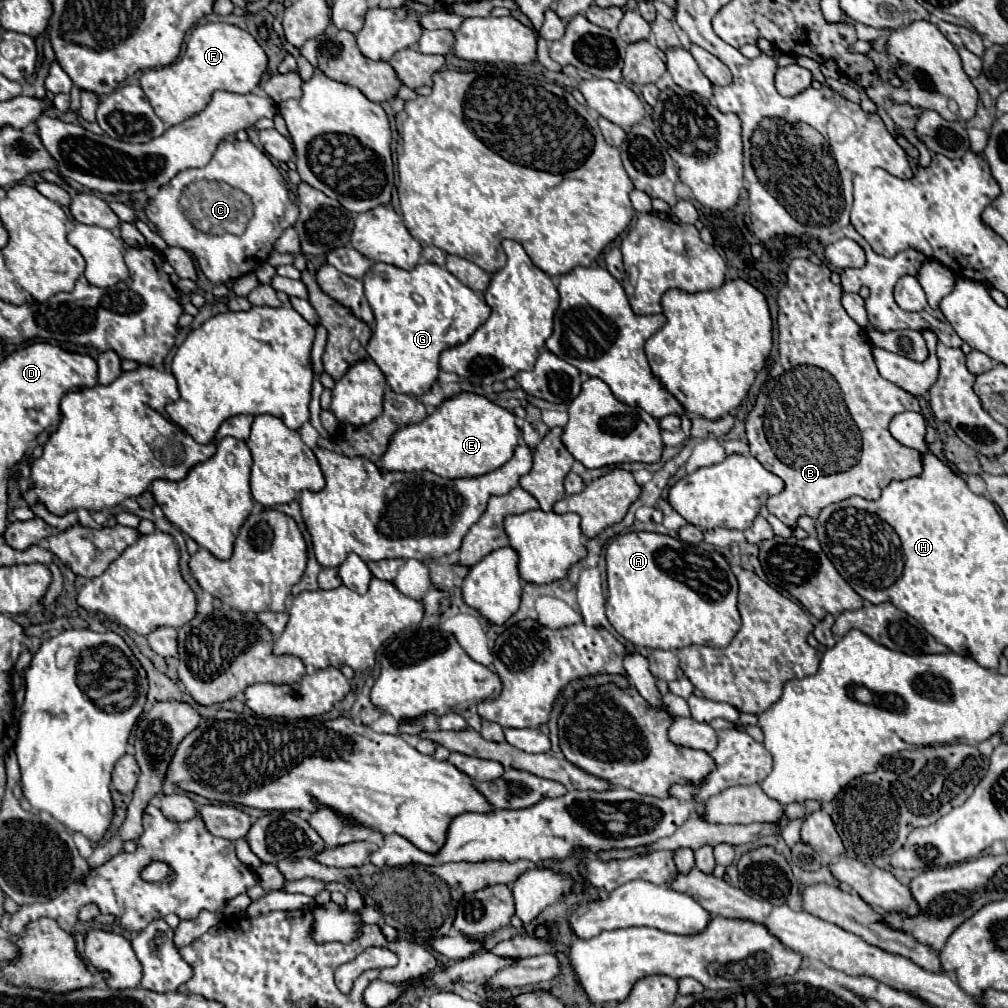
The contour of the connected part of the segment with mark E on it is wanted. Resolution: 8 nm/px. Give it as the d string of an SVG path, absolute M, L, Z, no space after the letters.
M462 392L446 398L436 412L422 422L398 430L396 438L392 438L392 446L388 446L382 458L382 470L430 470L444 478L482 476L512 458L520 444L520 436L522 432L516 426L516 416L508 408L494 404L486 396Z

